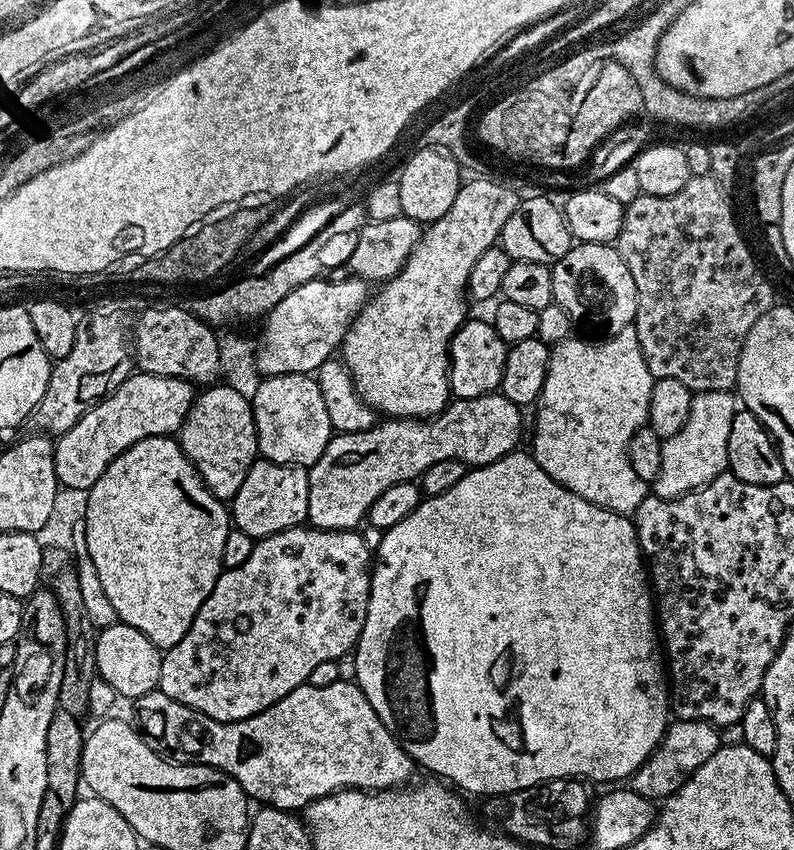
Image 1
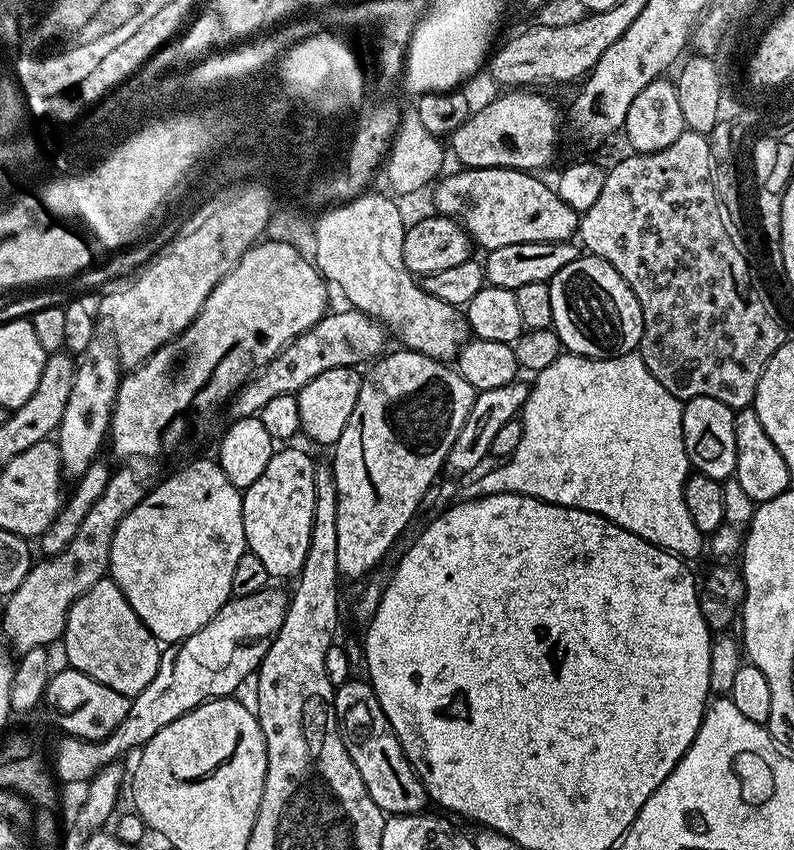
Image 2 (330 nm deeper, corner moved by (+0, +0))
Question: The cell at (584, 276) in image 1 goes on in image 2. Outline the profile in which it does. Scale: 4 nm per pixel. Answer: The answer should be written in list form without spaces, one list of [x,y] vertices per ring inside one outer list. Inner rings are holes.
[[[582,254],[574,262],[562,266],[562,270],[558,270],[558,274],[554,274],[547,283],[554,310],[552,327],[556,329],[561,345],[571,355],[605,360],[639,349],[644,329],[642,306],[638,306],[634,290],[630,290],[622,274],[618,274],[610,262]]]

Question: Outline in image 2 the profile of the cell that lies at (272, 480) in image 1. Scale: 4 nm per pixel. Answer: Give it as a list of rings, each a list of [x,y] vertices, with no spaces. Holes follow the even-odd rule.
[[[284,446],[281,450],[273,451],[270,463],[266,466],[266,471],[258,477],[258,482],[254,482],[254,486],[243,489],[242,492],[242,526],[244,527],[244,542],[247,551],[258,554],[258,558],[266,565],[269,577],[276,576],[292,576],[291,578],[299,577],[302,566],[306,562],[306,554],[310,550],[310,534],[312,533],[312,523],[314,522],[314,470],[316,464],[311,460],[306,453],[300,448],[288,448],[292,446]]]

